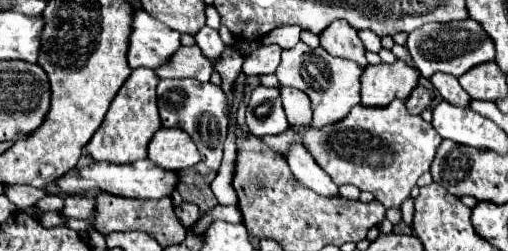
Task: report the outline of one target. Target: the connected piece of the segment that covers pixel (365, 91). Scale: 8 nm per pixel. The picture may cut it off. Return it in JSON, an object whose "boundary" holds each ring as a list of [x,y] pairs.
{"boundary":[[[401,59],[387,65],[369,65],[361,75],[361,105],[385,107],[393,99],[405,101],[415,89],[419,71],[405,65]]]}

